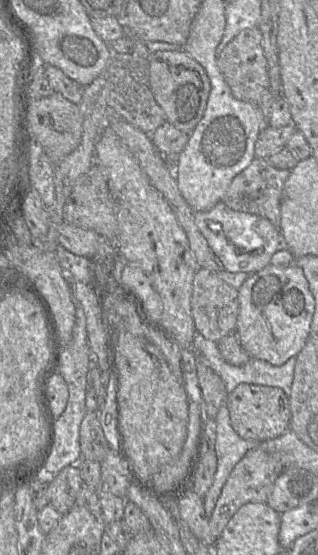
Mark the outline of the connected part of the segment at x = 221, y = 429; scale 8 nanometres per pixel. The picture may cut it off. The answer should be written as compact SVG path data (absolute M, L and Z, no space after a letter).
M222 405L216 416L217 438L215 452L217 456L217 469L214 480L203 497L204 509L208 517L211 516L222 488L227 482L235 465L250 449L257 448L261 441L244 439L233 429L229 409Z

